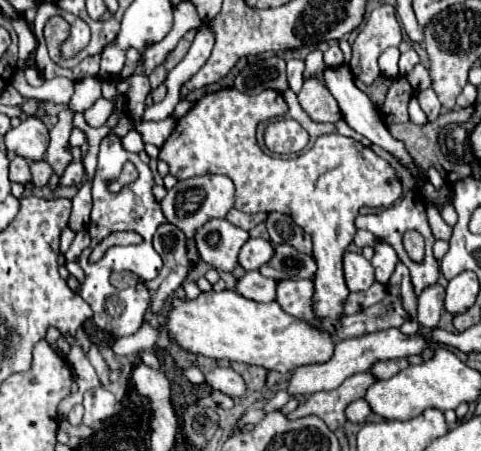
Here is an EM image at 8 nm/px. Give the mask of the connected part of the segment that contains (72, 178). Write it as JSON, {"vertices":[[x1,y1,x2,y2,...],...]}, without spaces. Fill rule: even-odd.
{"vertices":[[78,161,78,163,70,163,64,171,64,175,60,177,60,183,62,185,80,185,84,179,84,165]]}

